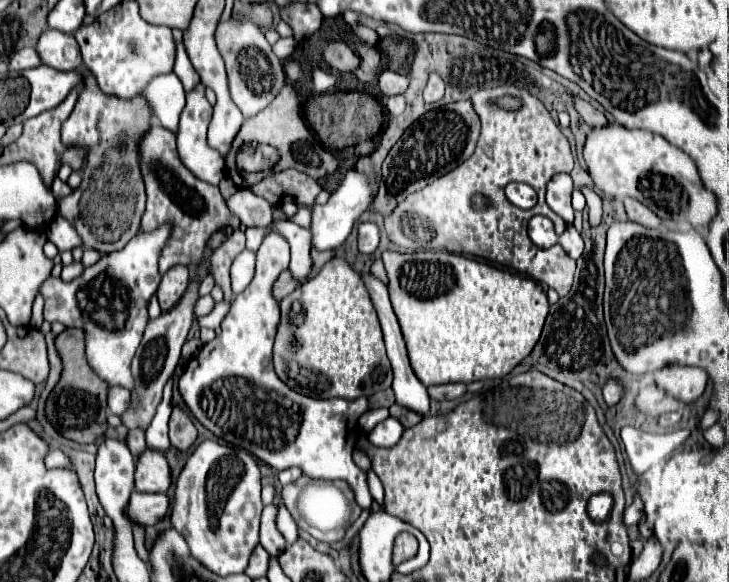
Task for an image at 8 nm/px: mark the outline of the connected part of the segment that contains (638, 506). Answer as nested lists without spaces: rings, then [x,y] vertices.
[[[636,494],[636,496],[634,496],[632,506],[628,506],[628,508],[624,510],[624,524],[626,524],[626,526],[638,524],[638,522],[640,522],[640,518],[642,518],[642,510],[644,510],[644,504],[642,504],[640,496]]]

